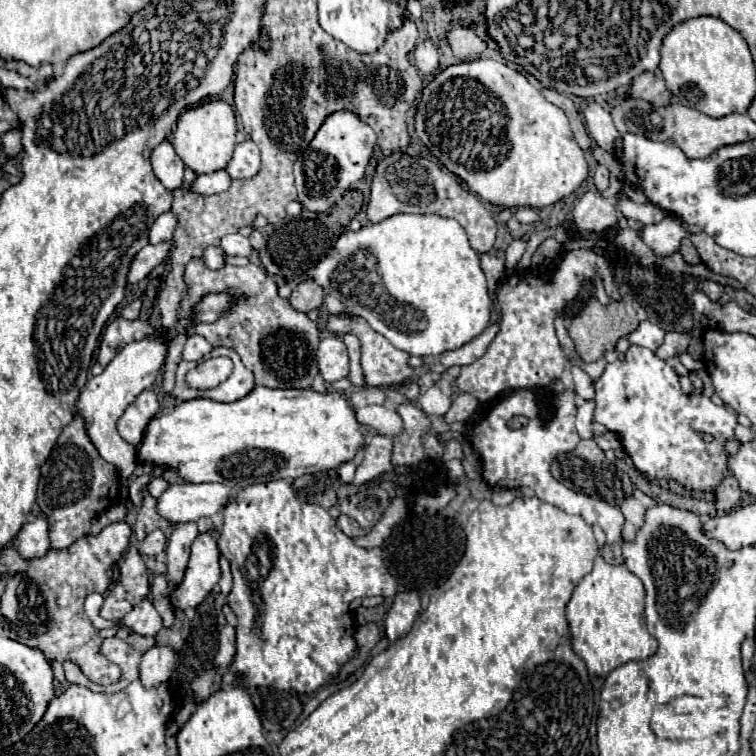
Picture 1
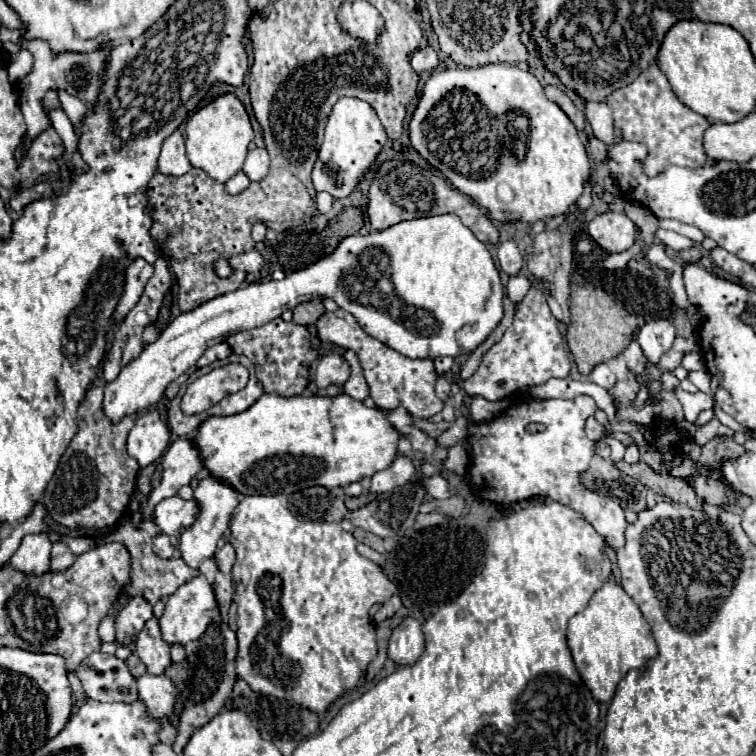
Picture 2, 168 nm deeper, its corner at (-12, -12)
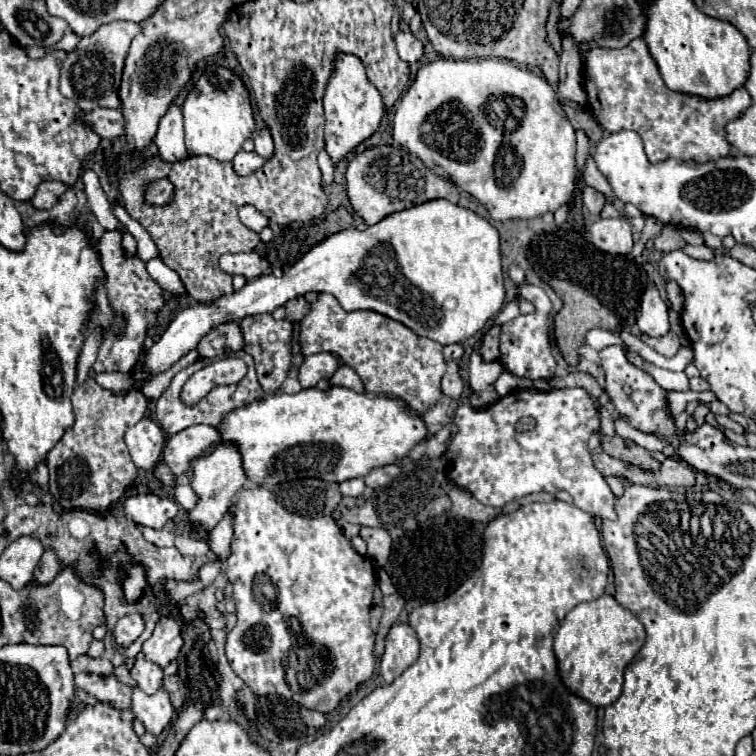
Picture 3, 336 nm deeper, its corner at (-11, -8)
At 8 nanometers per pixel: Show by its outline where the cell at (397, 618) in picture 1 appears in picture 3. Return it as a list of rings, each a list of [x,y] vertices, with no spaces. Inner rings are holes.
[[[393,624],[385,638],[385,652],[381,656],[381,676],[391,684],[403,670],[407,670],[419,656],[419,640],[415,630],[405,624]]]

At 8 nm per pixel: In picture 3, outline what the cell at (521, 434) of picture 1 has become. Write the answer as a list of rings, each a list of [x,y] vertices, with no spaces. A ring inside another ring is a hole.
[[[565,388],[549,392],[531,392],[515,390],[501,400],[497,400],[487,410],[475,410],[469,404],[461,404],[455,410],[457,434],[451,438],[451,444],[445,452],[449,462],[449,478],[469,490],[481,504],[501,508],[509,500],[531,494],[531,492],[549,492],[565,490],[571,494],[577,508],[593,514],[599,520],[615,520],[615,494],[593,466],[587,440],[599,430],[599,418],[593,406],[591,396],[583,388]]]

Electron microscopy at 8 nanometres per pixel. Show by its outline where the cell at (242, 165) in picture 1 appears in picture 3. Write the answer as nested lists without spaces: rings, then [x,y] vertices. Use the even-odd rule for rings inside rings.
[[[267,128],[261,130],[253,140],[255,140],[255,152],[259,156],[263,156],[263,158],[273,156],[273,140],[271,140],[271,134]]]

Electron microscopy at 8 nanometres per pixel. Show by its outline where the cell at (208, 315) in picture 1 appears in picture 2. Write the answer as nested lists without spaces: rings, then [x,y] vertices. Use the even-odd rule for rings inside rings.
[[[456,214],[428,216],[398,222],[386,230],[370,232],[366,236],[352,234],[346,236],[332,254],[320,258],[312,266],[288,274],[284,280],[262,280],[256,284],[242,286],[224,296],[212,298],[190,312],[182,312],[168,324],[168,328],[158,336],[154,344],[148,344],[142,354],[132,360],[132,364],[124,366],[116,380],[106,382],[104,386],[104,412],[116,422],[132,412],[142,412],[148,406],[156,404],[164,388],[184,374],[190,366],[198,362],[206,348],[224,342],[228,336],[262,326],[274,318],[278,318],[284,310],[292,310],[302,302],[310,302],[312,298],[330,298],[342,310],[350,312],[356,322],[378,340],[384,340],[390,348],[398,350],[408,358],[438,358],[438,356],[458,356],[474,352],[488,334],[502,320],[502,298],[504,288],[500,282],[498,268],[486,248],[470,228],[466,228]]]

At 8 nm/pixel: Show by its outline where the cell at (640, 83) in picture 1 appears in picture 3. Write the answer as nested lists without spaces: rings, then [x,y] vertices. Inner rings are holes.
[[[633,40],[623,50],[591,50],[583,66],[587,104],[597,122],[609,130],[635,130],[645,146],[651,164],[675,158],[683,162],[719,160],[731,152],[725,142],[725,124],[751,106],[751,96],[745,88],[717,100],[693,98],[673,92],[665,86],[657,64],[645,40]]]

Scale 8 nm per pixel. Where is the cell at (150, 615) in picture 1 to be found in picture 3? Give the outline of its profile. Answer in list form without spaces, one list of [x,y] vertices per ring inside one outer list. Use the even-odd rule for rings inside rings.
[[[139,652],[135,656],[135,664],[131,668],[131,676],[137,682],[139,688],[143,688],[147,694],[153,694],[161,688],[161,680],[163,680],[163,668],[159,668],[157,664],[151,664],[151,660],[147,660],[143,656],[143,652]]]

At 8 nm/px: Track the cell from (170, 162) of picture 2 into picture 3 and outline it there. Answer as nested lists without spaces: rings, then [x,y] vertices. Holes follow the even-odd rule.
[[[171,104],[169,112],[161,118],[159,130],[157,130],[157,136],[155,136],[155,146],[159,150],[159,158],[167,160],[167,162],[185,160],[187,150],[185,150],[183,136],[185,136],[183,114],[181,114],[177,104]]]

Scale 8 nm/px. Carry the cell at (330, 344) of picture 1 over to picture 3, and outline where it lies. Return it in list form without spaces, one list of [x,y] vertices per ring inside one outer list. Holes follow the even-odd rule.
[[[321,352],[307,356],[299,368],[299,382],[303,388],[313,388],[319,380],[329,380],[339,368],[339,360],[333,354]]]

